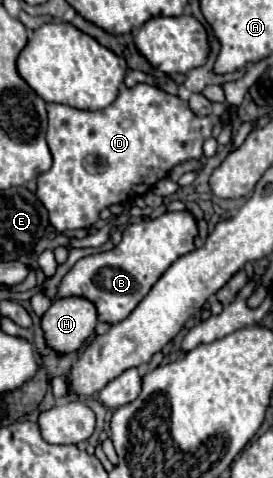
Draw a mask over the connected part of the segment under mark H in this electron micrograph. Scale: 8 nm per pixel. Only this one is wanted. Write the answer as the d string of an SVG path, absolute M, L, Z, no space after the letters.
M84 297L54 299L50 309L42 317L46 343L58 353L80 349L82 343L94 333L96 323L96 307Z

